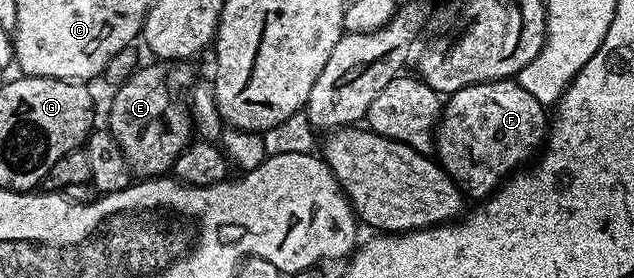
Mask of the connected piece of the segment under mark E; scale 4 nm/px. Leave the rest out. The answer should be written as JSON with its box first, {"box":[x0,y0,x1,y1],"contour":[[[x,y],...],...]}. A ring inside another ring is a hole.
{"box":[109,61,193,177],"contour":[[[155,61],[152,64],[152,67],[140,66],[119,85],[111,103],[109,130],[135,177],[166,176],[193,139],[191,113],[185,109],[184,96],[179,96],[179,90],[192,82],[192,64],[187,61]]]}

